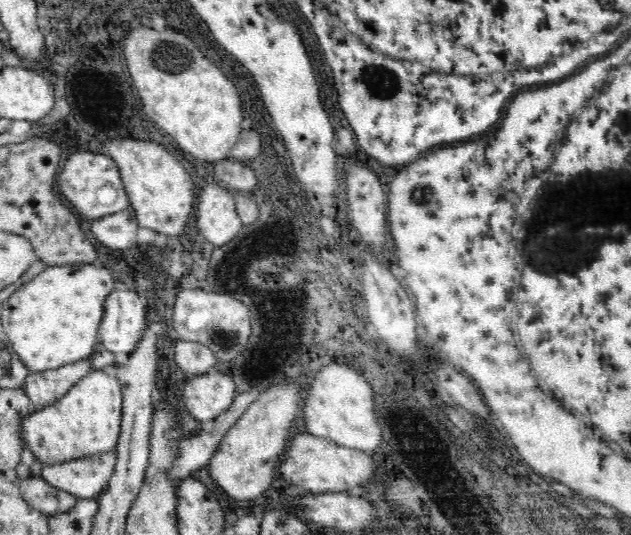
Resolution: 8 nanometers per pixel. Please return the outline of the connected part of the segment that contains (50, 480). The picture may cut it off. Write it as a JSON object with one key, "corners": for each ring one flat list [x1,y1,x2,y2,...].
{"corners":[[115,450,89,457,43,465,40,477,54,488,78,499,97,497,109,483,116,466]]}

